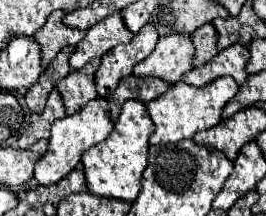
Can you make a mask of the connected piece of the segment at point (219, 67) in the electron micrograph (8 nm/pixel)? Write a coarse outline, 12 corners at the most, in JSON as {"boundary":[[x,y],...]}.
{"boundary":[[242,44],[218,52],[182,82],[202,88],[220,76],[244,84],[248,48]]}

